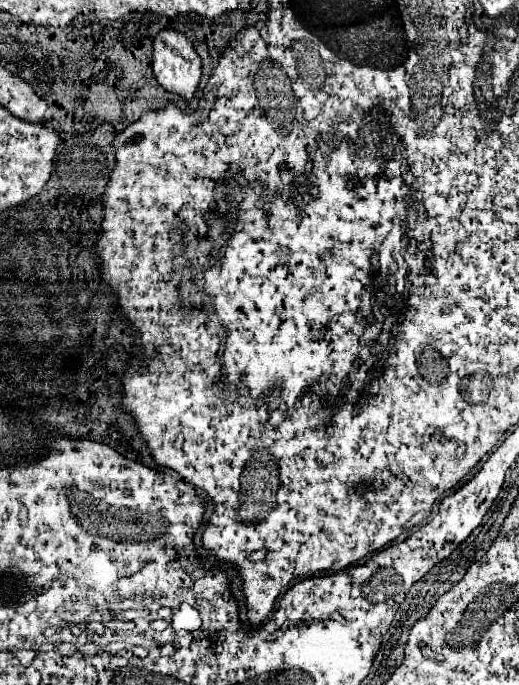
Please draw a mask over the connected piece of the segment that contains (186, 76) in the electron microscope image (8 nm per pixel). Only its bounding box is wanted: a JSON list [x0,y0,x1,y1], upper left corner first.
[153,28,201,100]

